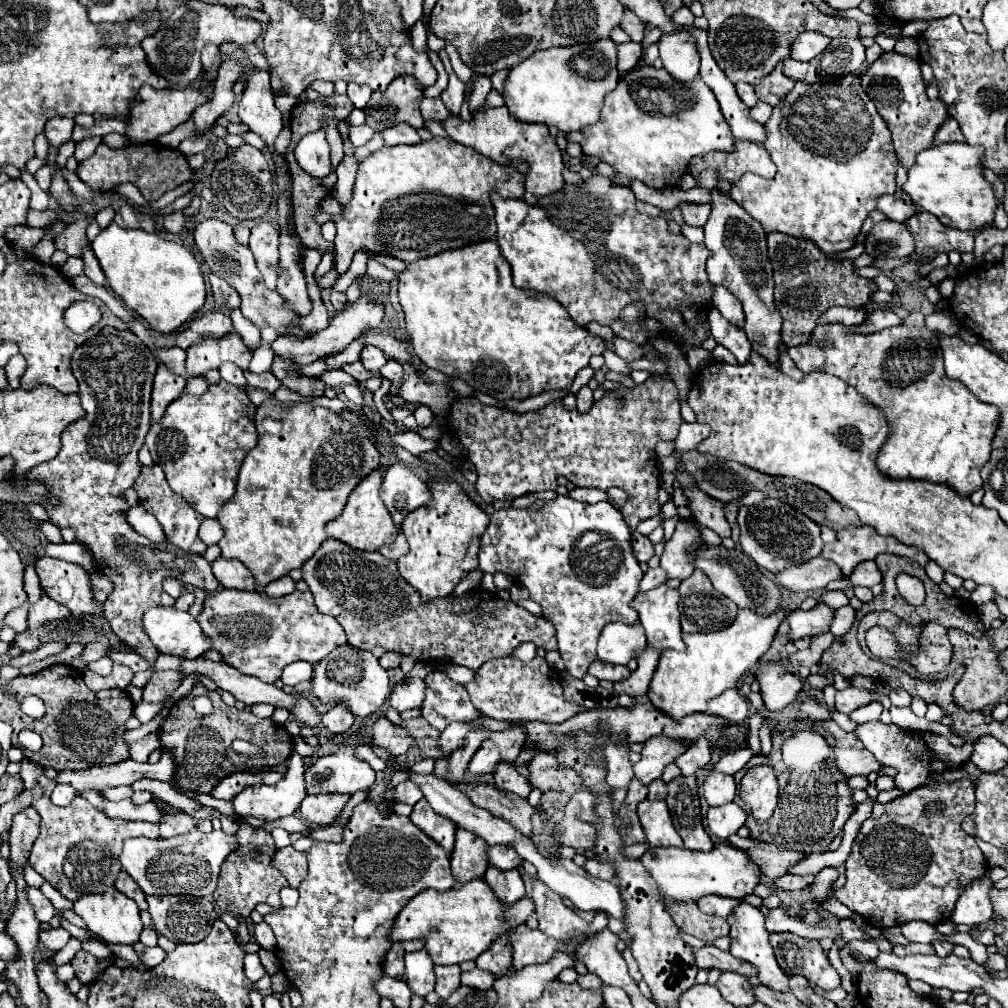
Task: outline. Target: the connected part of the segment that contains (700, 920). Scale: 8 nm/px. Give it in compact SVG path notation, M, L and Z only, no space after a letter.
M682 902L682 904L666 904L674 924L704 940L706 944L714 944L716 938L726 936L730 932L730 926L726 922L726 918L718 918L718 916L708 916L704 914L696 902Z

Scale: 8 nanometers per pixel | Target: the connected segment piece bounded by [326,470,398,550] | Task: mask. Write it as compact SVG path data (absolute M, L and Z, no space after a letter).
M380 470L370 472L350 494L342 514L326 524L326 534L330 538L342 540L358 550L378 550L382 544L390 544L398 536L398 526L394 524L390 512L384 508L384 502L380 500L380 486L382 486L382 474Z

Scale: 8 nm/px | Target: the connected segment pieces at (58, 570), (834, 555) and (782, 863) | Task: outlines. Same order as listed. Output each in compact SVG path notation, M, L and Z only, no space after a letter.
M40 558L36 572L42 590L56 602L64 604L74 616L102 616L102 606L92 600L94 594L90 588L88 572L82 566L56 558Z
M864 524L846 526L838 530L836 540L832 544L824 544L824 550L820 556L838 564L838 568L842 570L842 576L848 578L860 562L874 560L882 552L912 558L922 566L926 566L929 562L924 550L916 546L906 546L892 536L880 536L878 532L874 532L872 526L864 526Z
M737 834L729 836L727 842L746 850L748 856L750 856L750 860L754 860L764 870L768 882L784 876L784 872L786 872L786 868L790 864L794 864L800 858L804 858L802 854L780 850L780 848L770 846L770 844L762 844L762 842L758 842L750 837L742 838Z

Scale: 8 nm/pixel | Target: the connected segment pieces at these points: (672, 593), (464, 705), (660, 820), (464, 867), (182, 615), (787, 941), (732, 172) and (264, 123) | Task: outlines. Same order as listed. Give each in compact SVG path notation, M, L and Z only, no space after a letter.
M666 584L650 590L650 592L640 592L632 600L632 606L636 608L640 622L646 630L646 642L650 648L656 650L686 650L686 644L682 640L682 630L680 630L680 612L678 612L678 590L670 590Z
M436 670L424 678L426 700L422 716L436 730L444 730L452 722L474 722L482 712L470 702L470 694L462 684L450 680L444 672Z
M644 800L638 804L640 824L646 832L650 846L682 846L682 838L672 826L670 812L664 800Z
M462 828L456 830L452 876L458 884L466 884L476 878L484 878L484 874L488 870L486 850L488 850L488 844L482 838L478 838L472 832L466 832Z
M152 606L142 616L142 630L150 636L158 652L198 658L210 650L210 638L202 632L190 612L174 606Z
M772 934L770 944L780 968L788 976L806 976L822 990L834 990L840 986L840 976L830 966L818 940L806 940L796 934Z
M734 140L732 152L710 152L692 158L688 164L688 172L694 178L698 178L698 172L706 168L718 168L720 176L732 184L738 182L738 178L746 172L760 176L776 174L776 164L770 160L768 150L762 144L750 140Z
M248 54L240 60L244 66L248 66L248 72L244 72L246 90L240 100L240 120L250 126L252 132L256 132L268 148L274 152L274 138L284 128L282 114L274 106L274 92L270 88L270 74L266 70L260 70L256 66L250 66Z

